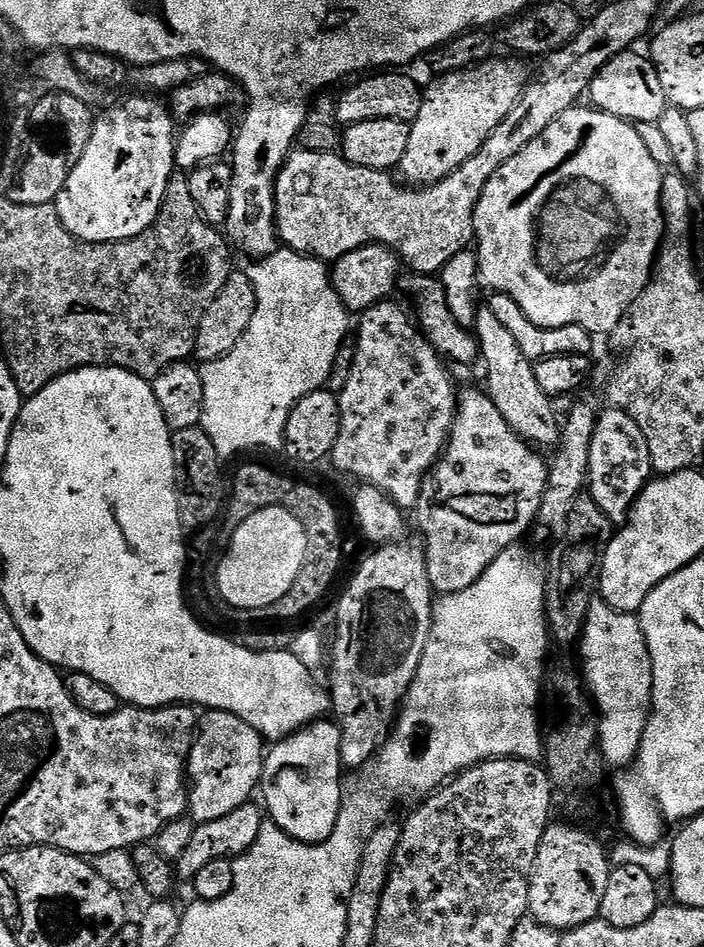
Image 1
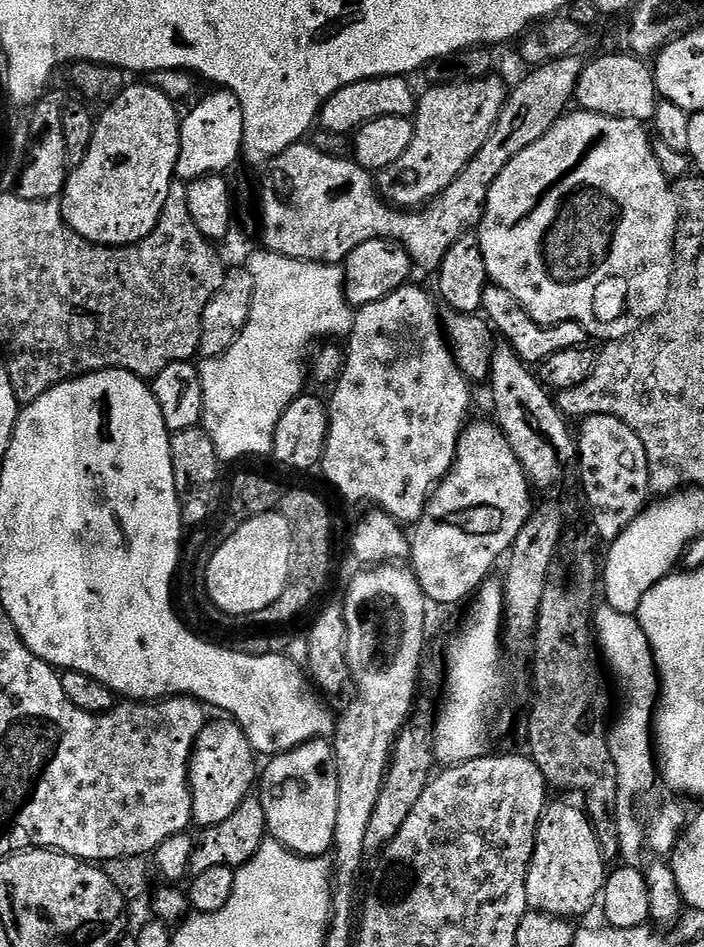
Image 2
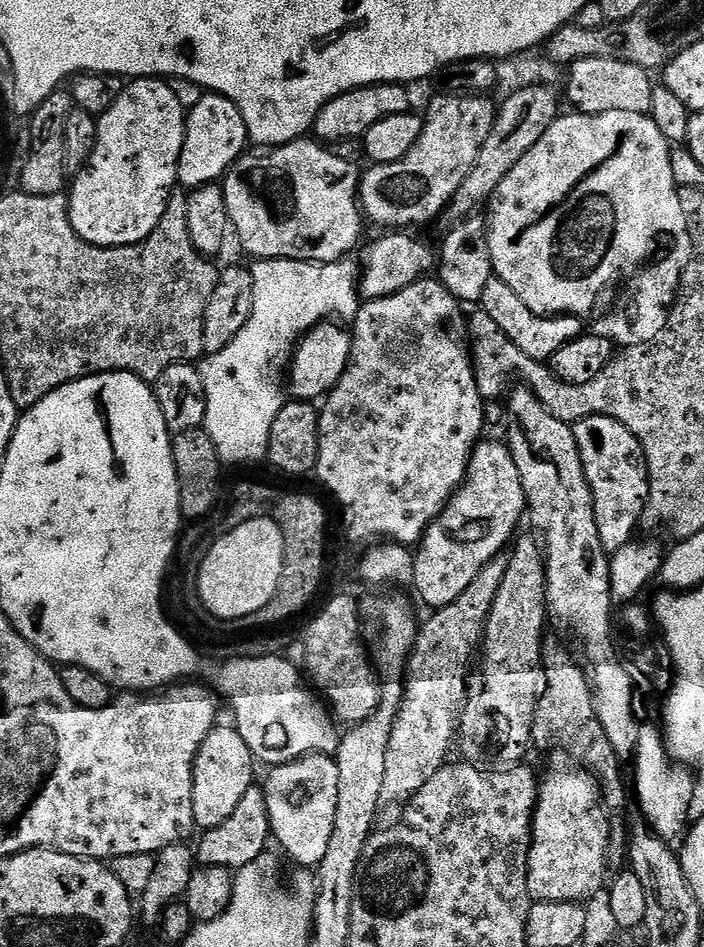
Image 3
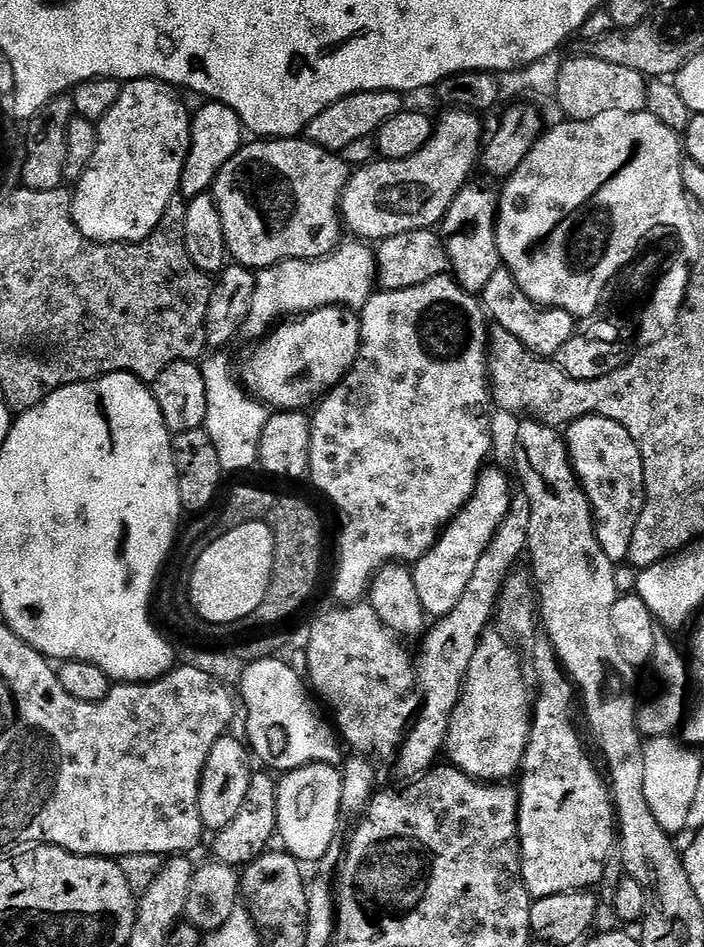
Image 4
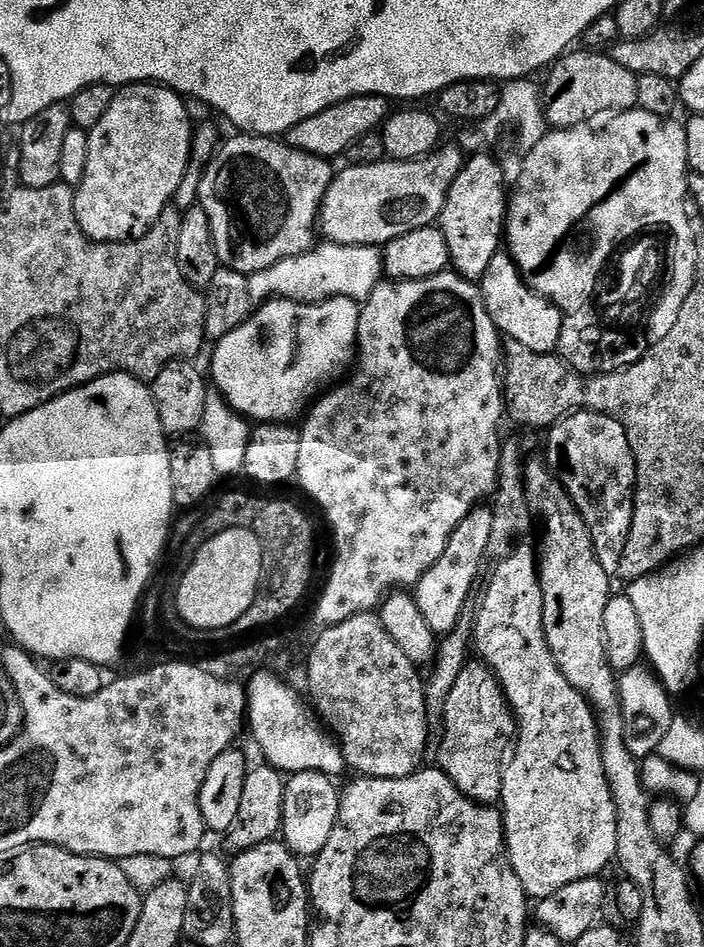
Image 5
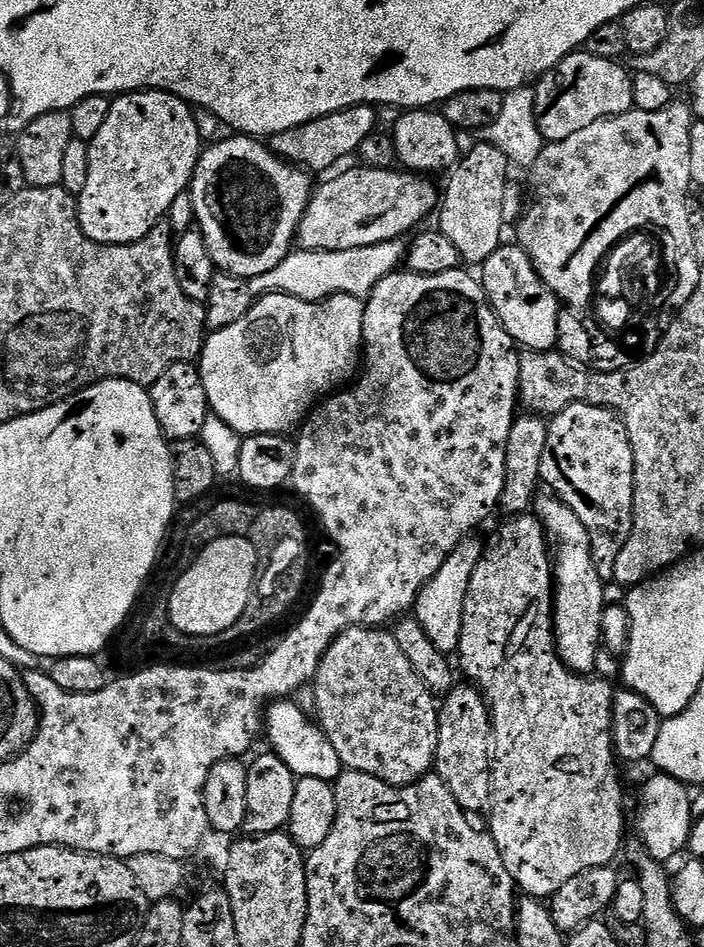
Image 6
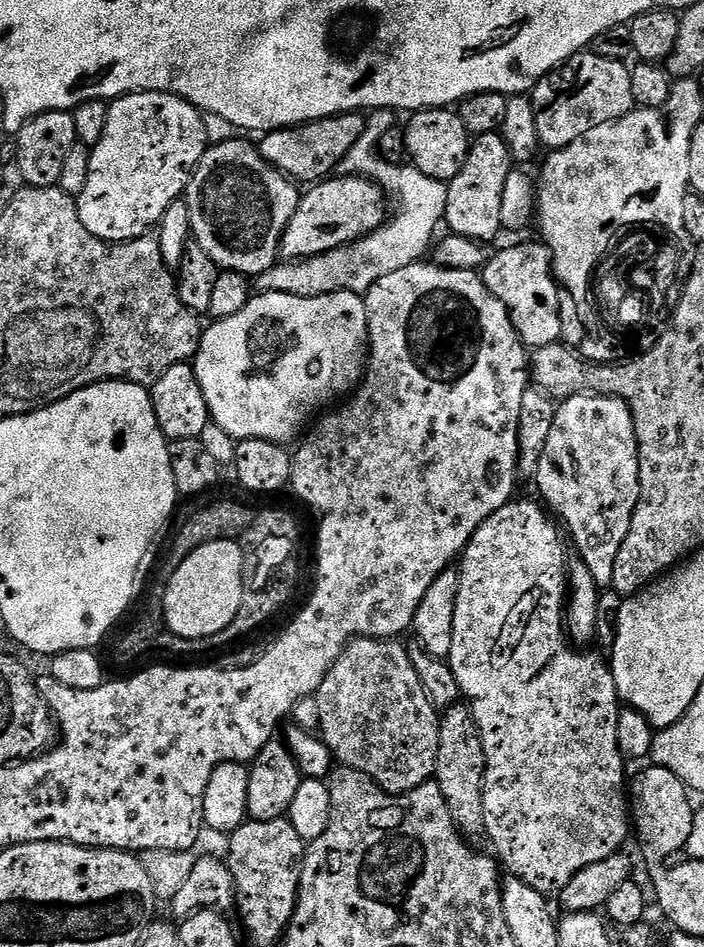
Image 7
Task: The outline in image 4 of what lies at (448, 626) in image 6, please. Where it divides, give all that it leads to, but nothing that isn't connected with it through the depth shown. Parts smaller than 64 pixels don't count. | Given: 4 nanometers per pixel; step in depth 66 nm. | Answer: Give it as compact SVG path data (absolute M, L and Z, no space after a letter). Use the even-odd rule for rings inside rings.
M485 467L476 479L476 489L456 516L446 525L436 540L436 545L411 569L415 589L418 590L419 601L427 615L439 618L450 614L462 598L462 590L466 590L466 582L474 575L474 566L478 558L482 558L482 550L490 546L490 538L502 526L504 514L510 507L508 496L508 476L500 468Z

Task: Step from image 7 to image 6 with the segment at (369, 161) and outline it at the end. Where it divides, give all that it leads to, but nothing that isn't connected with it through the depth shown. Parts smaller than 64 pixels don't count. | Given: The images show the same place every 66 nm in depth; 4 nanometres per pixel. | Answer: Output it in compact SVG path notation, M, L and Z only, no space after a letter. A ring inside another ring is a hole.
M400 240L341 252L296 250L289 254L277 268L270 270L270 274L256 276L250 283L260 294L284 292L287 296L297 296L303 300L327 300L329 296L367 298L372 295L374 286L382 282L382 278L386 278L401 267L405 256L406 248Z

